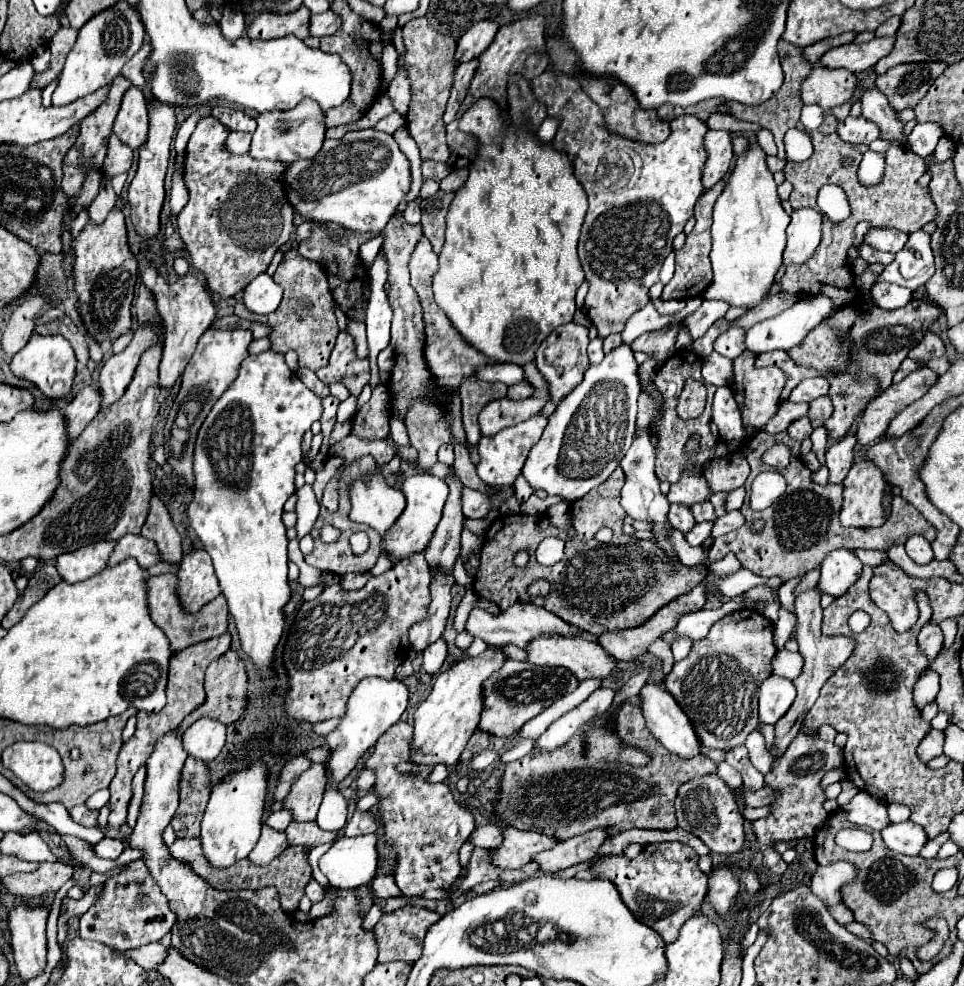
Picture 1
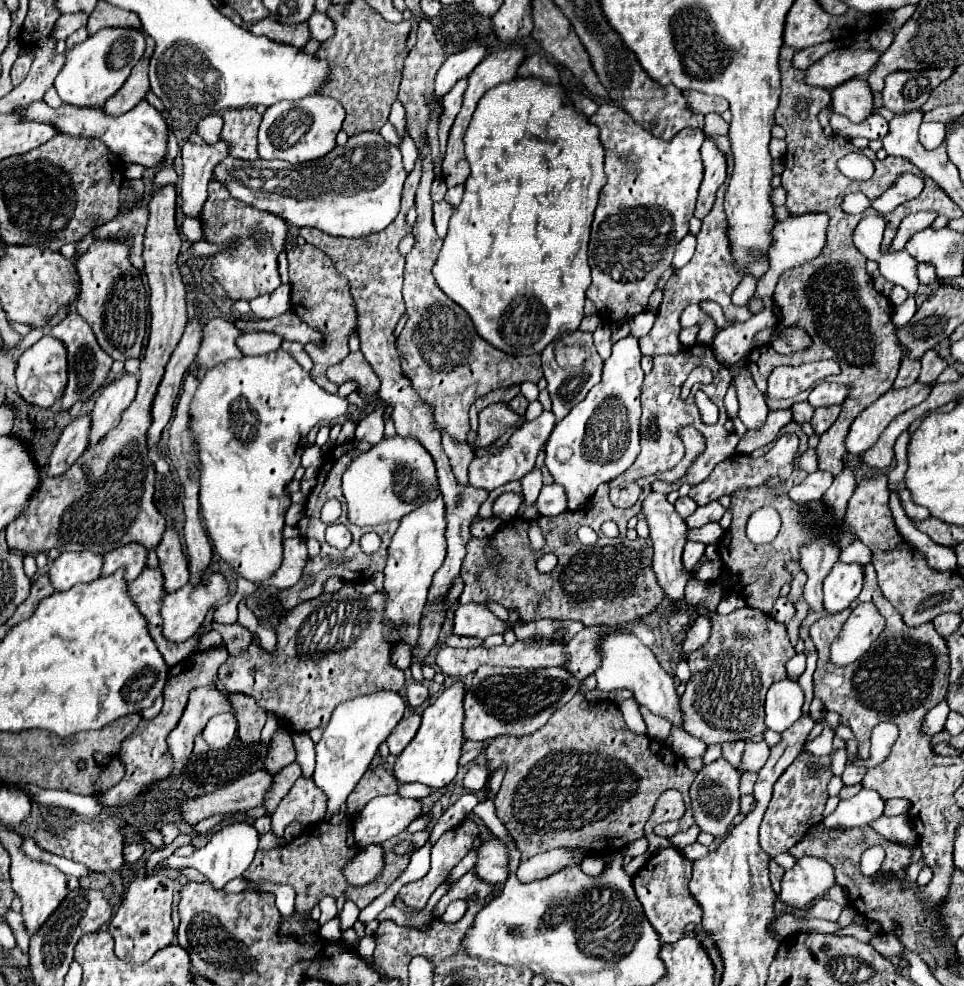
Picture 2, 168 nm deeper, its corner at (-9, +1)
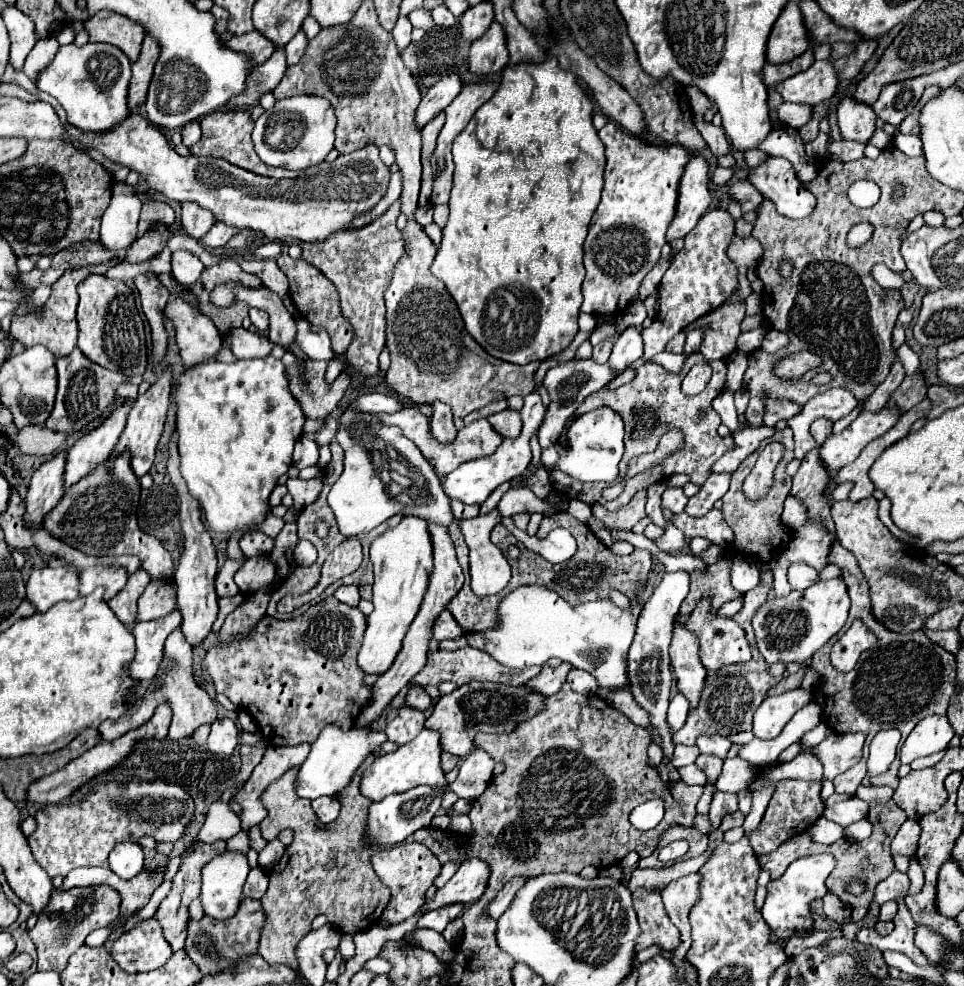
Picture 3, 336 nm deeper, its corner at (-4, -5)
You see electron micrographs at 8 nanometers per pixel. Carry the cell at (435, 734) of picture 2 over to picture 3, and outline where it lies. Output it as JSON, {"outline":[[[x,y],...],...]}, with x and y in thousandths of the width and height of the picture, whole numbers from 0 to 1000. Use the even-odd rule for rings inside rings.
{"outline":[[[440,738],[427,753],[415,757],[411,763],[392,767],[388,771],[388,775],[378,783],[373,801],[384,811],[392,813],[392,811],[396,811],[402,805],[421,803],[425,799],[442,795],[442,797],[454,800],[455,804],[459,805],[459,819],[467,819],[473,813],[475,807],[465,799],[465,793],[461,789],[461,781],[456,777],[456,765],[459,765],[459,759],[456,759],[456,744],[454,744],[454,740]]]}

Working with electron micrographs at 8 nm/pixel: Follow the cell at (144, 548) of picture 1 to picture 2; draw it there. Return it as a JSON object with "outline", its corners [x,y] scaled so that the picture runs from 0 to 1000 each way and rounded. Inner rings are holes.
{"outline":[[[130,552],[107,564],[105,584],[113,584],[121,576],[130,576],[128,586],[132,590],[138,590],[144,584],[144,580],[150,576],[150,568],[152,568],[152,558],[146,552]]]}

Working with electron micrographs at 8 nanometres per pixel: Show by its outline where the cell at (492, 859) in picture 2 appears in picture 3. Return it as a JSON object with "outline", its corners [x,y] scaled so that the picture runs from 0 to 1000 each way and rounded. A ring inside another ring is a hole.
{"outline":[[[485,870],[483,874],[479,874],[475,884],[463,895],[463,899],[456,901],[452,909],[444,913],[438,921],[444,925],[473,915],[490,917],[502,907],[506,890],[508,890],[508,880],[504,878],[504,874],[500,874],[498,870]]]}

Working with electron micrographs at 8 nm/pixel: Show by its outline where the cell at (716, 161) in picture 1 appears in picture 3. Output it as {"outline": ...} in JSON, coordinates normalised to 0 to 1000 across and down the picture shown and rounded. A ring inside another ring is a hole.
{"outline":[[[722,156],[712,166],[712,174],[707,178],[705,193],[703,193],[701,221],[693,231],[691,245],[710,241],[724,227],[724,223],[734,215],[739,207],[734,187],[737,187],[734,164],[726,156]]]}

